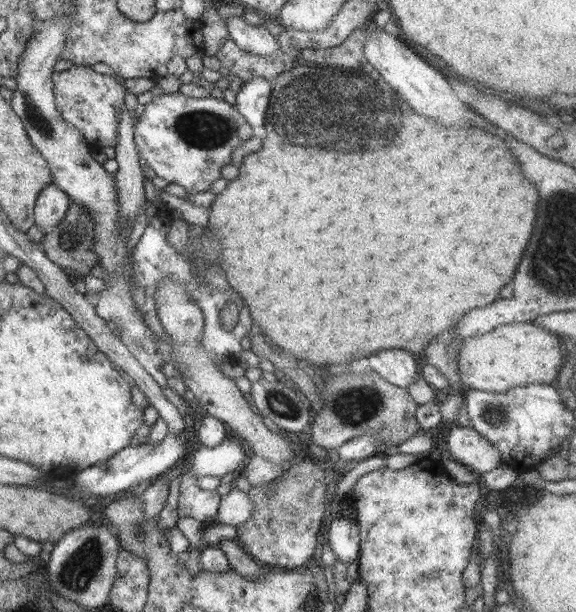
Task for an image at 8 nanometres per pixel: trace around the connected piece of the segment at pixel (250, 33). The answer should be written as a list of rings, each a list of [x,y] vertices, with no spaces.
[[[230,16],[225,20],[230,39],[250,55],[269,56],[280,51],[280,42],[262,26],[249,25],[242,16]]]

